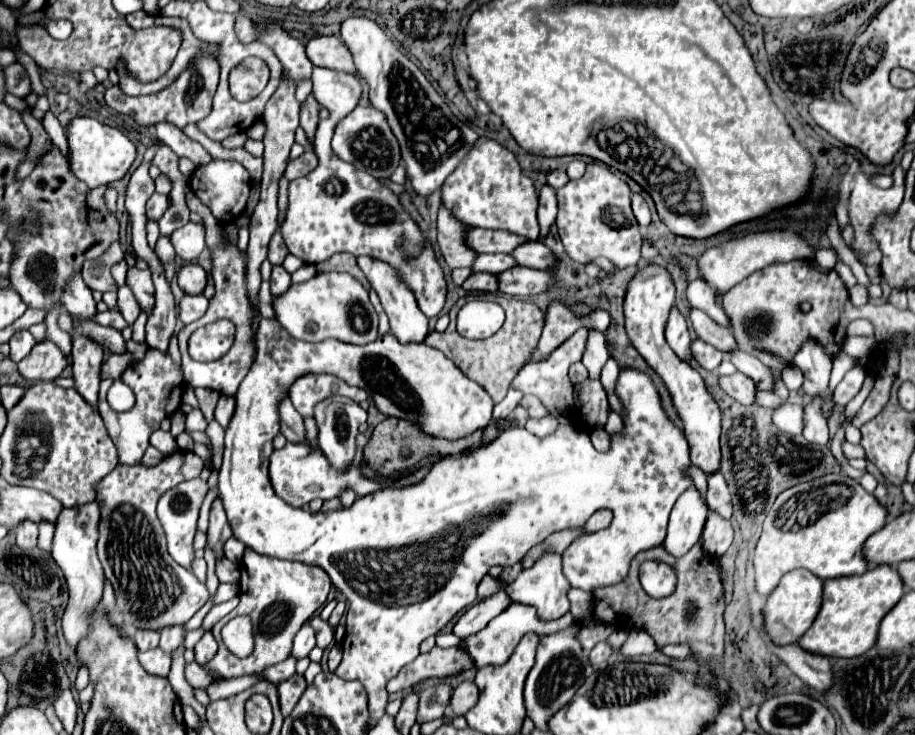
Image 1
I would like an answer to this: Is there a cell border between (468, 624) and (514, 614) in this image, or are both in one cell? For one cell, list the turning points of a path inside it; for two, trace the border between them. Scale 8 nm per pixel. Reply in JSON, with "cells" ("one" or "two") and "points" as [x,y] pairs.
{"cells":"two","points":[[453,632],[458,637],[468,637],[476,634],[476,632],[485,628],[490,620],[499,616],[500,612],[503,612],[511,604],[511,601]]}

